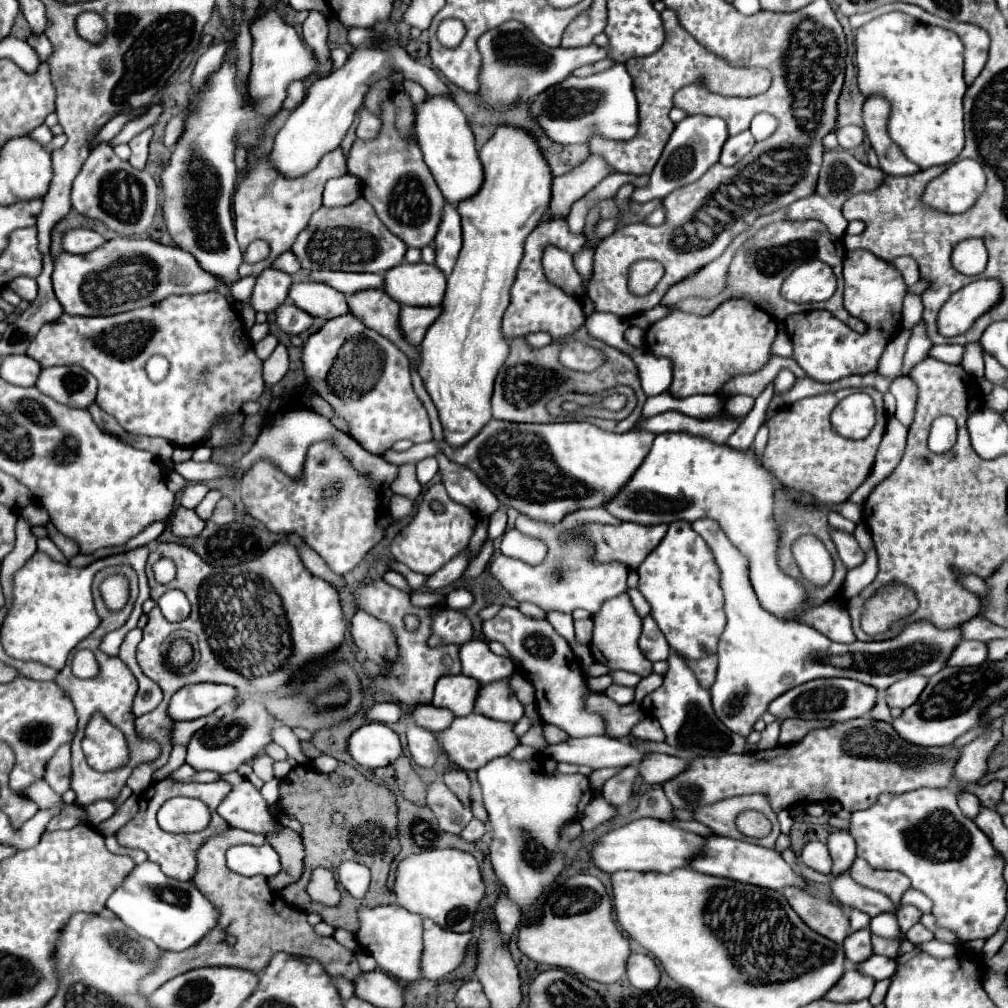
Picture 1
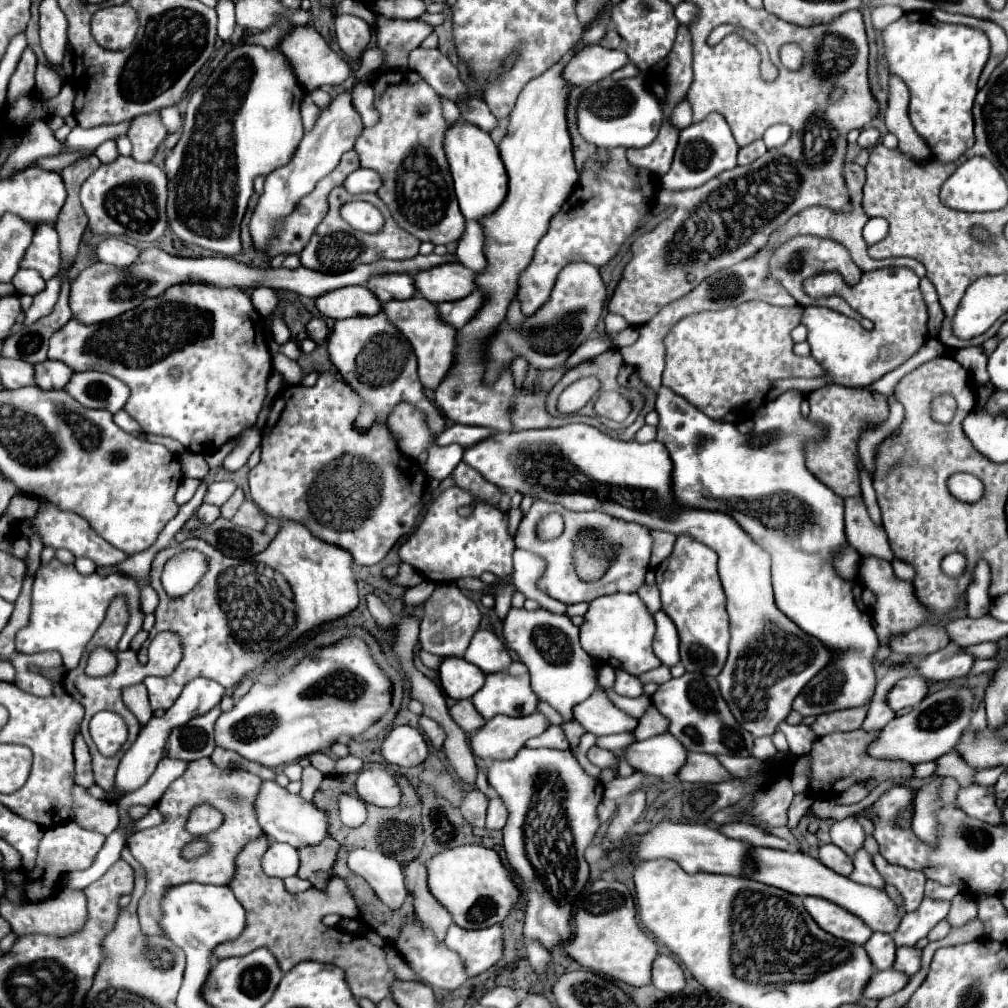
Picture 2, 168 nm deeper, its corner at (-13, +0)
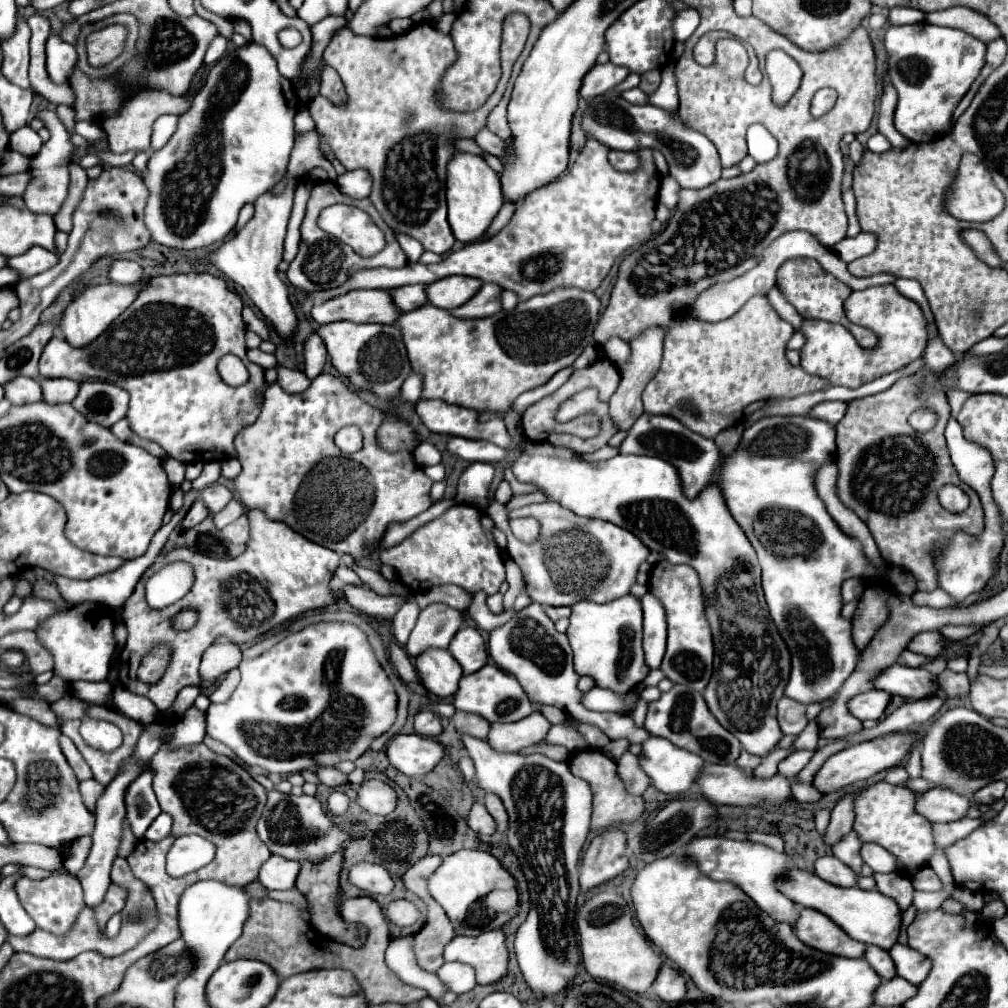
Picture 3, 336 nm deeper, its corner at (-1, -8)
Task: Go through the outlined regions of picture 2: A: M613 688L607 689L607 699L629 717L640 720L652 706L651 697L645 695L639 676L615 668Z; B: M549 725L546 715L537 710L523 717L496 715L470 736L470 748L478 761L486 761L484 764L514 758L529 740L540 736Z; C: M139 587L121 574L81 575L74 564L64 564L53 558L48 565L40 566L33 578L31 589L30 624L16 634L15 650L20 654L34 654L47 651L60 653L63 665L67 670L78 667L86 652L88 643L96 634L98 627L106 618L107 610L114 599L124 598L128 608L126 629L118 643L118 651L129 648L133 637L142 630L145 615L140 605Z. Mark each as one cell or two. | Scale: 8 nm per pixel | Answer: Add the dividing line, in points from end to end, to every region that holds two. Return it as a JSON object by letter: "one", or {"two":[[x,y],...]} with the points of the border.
{"A":{"two":[[613,687],[621,696],[637,697],[644,694]]},"B":"one","C":"one"}

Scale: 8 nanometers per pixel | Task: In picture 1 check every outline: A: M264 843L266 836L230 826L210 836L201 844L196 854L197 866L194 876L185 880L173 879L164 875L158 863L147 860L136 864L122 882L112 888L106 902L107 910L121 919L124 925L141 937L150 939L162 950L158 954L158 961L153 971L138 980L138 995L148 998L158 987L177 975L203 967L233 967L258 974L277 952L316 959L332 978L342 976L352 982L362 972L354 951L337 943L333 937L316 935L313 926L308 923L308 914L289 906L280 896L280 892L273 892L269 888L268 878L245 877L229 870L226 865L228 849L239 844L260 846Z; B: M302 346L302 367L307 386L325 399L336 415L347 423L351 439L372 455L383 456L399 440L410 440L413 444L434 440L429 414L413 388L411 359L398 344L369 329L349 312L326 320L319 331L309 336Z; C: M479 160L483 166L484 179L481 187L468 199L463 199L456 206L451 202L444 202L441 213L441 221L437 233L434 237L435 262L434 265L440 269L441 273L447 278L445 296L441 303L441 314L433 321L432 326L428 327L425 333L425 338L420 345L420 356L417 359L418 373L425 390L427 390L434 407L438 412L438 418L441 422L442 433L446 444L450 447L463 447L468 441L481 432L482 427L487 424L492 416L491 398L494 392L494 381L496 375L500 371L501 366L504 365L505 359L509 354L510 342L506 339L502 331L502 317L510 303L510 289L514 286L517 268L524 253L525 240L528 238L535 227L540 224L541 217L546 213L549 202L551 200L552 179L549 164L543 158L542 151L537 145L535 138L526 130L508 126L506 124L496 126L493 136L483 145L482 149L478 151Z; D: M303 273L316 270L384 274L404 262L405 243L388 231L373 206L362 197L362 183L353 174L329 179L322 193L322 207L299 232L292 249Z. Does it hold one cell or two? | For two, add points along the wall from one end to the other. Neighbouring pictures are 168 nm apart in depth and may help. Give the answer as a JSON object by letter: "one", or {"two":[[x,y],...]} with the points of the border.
{"A":{"two":[[189,878],[213,905],[217,912],[216,921],[195,944],[180,951],[162,950]]},"B":"one","C":{"two":[[456,206],[461,228],[461,247],[448,278]]},"D":{"two":[[361,196],[342,206],[322,206]]}}

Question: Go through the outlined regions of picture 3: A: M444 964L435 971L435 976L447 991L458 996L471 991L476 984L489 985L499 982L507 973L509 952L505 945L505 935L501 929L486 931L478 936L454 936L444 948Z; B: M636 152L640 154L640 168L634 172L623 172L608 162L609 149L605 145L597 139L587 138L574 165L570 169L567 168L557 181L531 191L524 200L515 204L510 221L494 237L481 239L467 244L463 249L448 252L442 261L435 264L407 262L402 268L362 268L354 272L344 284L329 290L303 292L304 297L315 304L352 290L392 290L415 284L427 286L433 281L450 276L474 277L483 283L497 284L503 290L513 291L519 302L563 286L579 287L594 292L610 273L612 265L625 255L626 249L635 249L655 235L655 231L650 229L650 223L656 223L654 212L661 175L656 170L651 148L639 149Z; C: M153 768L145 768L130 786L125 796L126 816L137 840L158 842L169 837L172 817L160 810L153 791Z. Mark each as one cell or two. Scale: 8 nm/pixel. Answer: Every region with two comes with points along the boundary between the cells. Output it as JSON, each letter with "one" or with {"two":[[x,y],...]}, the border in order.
{"A":{"two":[[445,962],[459,961],[469,964],[474,971],[477,983]]},"B":"one","C":{"two":[[162,813],[145,829],[142,835],[143,838]]}}

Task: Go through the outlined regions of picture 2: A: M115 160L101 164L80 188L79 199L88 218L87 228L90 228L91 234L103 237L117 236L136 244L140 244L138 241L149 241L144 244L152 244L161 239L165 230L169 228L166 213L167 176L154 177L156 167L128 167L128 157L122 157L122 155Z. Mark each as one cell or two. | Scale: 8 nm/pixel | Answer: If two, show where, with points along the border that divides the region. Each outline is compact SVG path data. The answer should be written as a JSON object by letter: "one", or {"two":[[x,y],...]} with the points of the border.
{"A":"one"}

